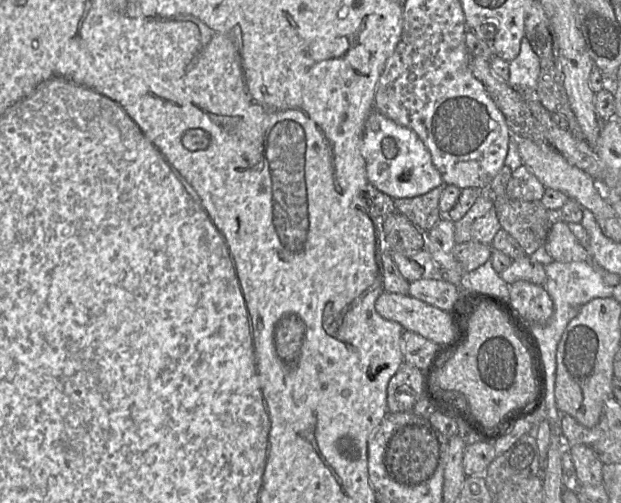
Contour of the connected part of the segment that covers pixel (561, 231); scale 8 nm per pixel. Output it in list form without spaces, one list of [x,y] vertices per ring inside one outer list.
[[[555,222],[551,225],[543,247],[553,261],[568,263],[582,261],[588,257],[587,250],[579,243],[565,222]]]

